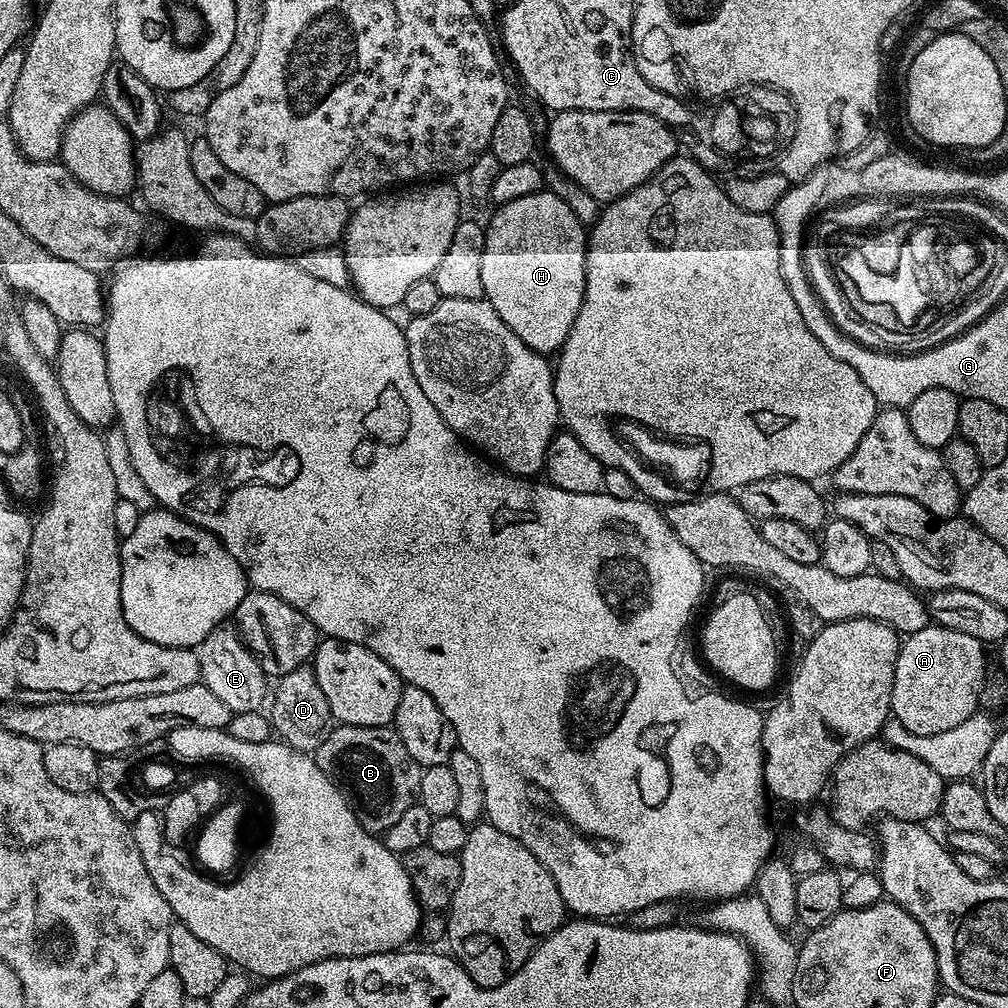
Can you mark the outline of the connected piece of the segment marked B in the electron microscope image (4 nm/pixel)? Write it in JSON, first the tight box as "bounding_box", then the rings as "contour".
{"bounding_box":[314,724,422,834],"contour":[[[340,724],[333,727],[326,742],[316,748],[314,759],[346,797],[361,826],[370,833],[383,834],[390,830],[401,814],[417,803],[422,766],[410,758],[410,750],[402,746],[402,738],[395,727]]]}

